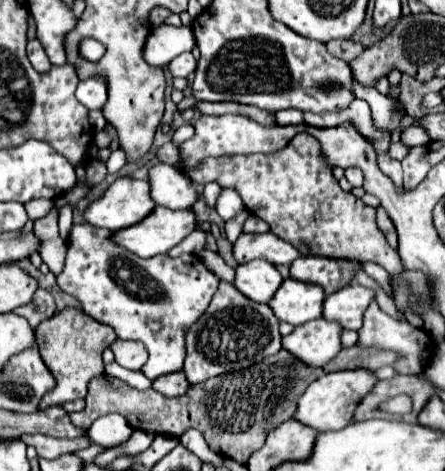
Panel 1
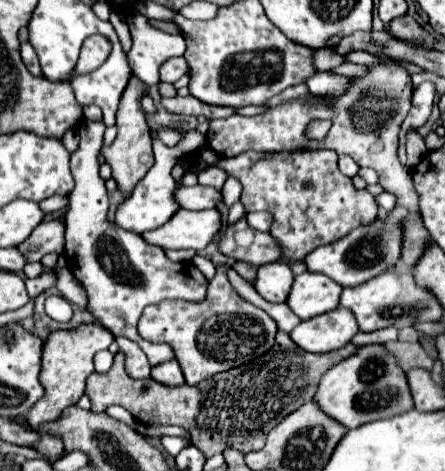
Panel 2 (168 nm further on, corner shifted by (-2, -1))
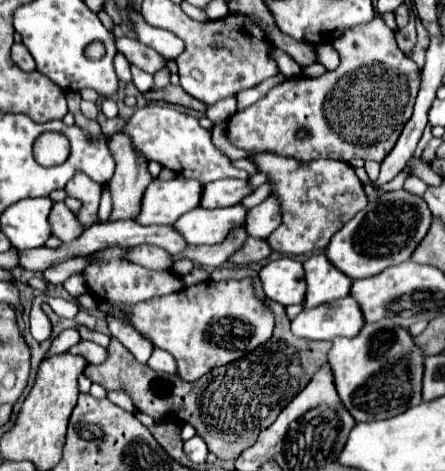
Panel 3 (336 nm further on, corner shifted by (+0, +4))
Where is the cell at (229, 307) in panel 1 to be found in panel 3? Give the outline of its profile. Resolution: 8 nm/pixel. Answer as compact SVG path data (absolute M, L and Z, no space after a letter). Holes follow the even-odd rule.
M246 279L236 281L204 281L184 291L148 299L138 303L128 313L134 327L148 335L150 341L170 351L170 355L178 363L178 375L184 381L196 381L206 375L210 369L226 365L250 351L258 345L266 343L272 337L274 315L268 311L254 295L252 283Z

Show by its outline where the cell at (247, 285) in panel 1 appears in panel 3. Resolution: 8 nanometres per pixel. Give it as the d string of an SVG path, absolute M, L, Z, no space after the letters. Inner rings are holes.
M280 257L260 269L262 289L270 299L282 305L302 303L304 299L304 269L302 263L292 257Z

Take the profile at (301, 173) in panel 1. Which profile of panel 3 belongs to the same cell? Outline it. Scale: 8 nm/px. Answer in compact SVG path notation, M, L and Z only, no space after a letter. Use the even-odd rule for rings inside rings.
M256 153L248 159L258 167L258 173L264 173L268 177L272 195L278 197L282 223L266 241L272 251L278 251L282 255L320 253L328 245L328 239L340 229L340 225L350 221L360 209L368 205L362 183L358 181L354 169L344 161L296 161L292 157L274 153Z

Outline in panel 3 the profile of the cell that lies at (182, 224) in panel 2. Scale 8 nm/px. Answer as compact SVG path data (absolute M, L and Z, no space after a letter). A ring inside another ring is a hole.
M232 205L232 207L224 207L224 209L204 209L204 207L196 207L188 213L184 213L172 227L186 239L186 243L190 245L214 245L226 239L226 235L238 227L244 225L246 219L246 209L242 205Z

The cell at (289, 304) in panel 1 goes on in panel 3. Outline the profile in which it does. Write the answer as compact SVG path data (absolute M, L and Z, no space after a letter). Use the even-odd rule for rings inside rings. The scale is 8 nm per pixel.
M324 253L312 255L304 261L306 271L306 297L304 307L312 309L328 301L342 299L350 293L352 279L344 277L332 263L328 263Z

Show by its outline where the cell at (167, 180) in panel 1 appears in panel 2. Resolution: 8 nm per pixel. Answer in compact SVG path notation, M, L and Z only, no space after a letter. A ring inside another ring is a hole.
M200 184L192 188L180 186L176 190L176 200L186 210L208 210L208 208L216 208L222 202L222 190Z

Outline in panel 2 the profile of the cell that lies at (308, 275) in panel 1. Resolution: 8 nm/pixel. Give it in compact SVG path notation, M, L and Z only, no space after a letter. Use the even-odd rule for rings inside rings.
M396 206L388 212L388 216L384 220L376 218L372 224L368 226L360 226L354 228L350 234L346 234L344 238L320 246L314 252L310 252L306 256L306 266L310 272L320 272L330 276L332 280L336 280L342 286L358 286L368 282L370 278L382 274L384 270L388 270L390 266L394 266L400 260L400 252L402 252L402 220L406 220L410 216L410 212L402 206Z

